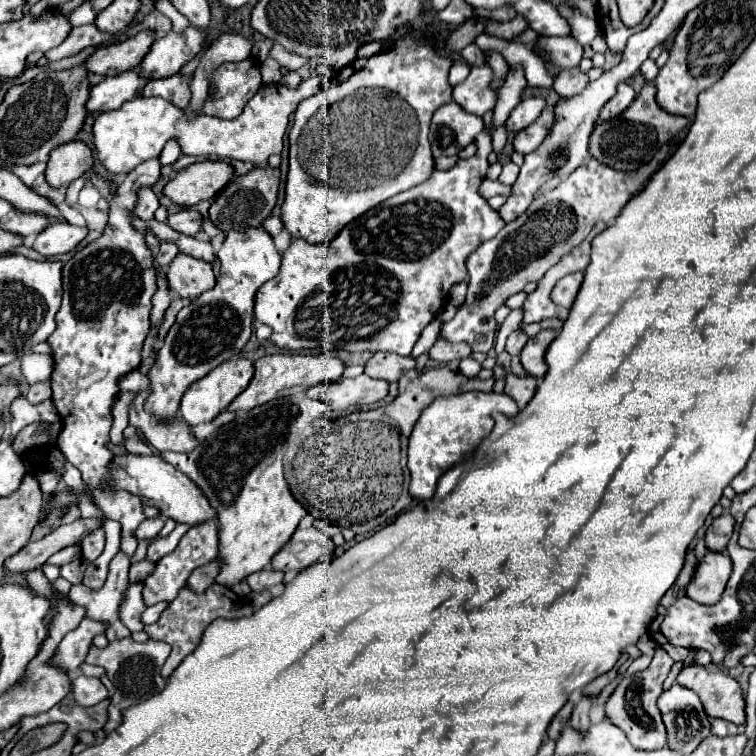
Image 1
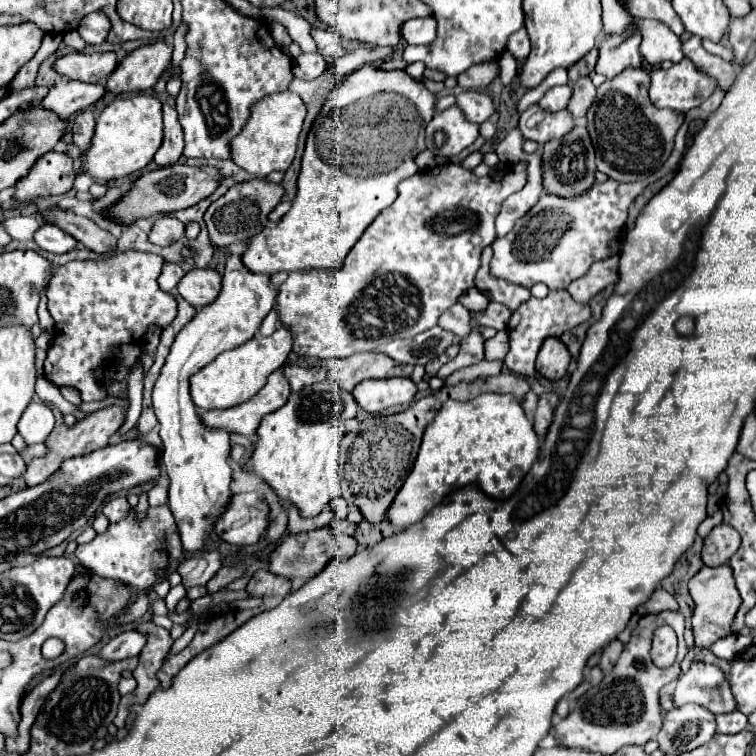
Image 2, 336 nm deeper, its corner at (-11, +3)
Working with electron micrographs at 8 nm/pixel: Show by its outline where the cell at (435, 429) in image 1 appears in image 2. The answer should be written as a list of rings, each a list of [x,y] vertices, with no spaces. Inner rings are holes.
[[[482,393],[474,401],[446,401],[436,419],[426,427],[414,469],[400,487],[386,517],[396,529],[420,523],[448,493],[478,485],[492,499],[508,499],[540,455],[532,421],[512,395]]]

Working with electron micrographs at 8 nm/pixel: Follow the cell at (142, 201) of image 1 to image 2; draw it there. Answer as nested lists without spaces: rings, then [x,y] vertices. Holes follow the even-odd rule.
[[[170,103],[162,105],[162,117],[164,117],[164,141],[154,155],[154,161],[160,167],[176,163],[184,151],[184,131],[180,129],[178,113]]]

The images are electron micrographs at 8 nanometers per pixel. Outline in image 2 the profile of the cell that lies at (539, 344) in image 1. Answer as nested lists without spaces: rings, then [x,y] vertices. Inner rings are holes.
[[[548,337],[540,347],[540,353],[536,359],[536,371],[550,381],[562,379],[568,373],[570,359],[572,357],[560,339]]]

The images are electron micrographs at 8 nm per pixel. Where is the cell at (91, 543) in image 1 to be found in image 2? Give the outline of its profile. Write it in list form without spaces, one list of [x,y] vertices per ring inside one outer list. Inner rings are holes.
[[[112,497],[110,501],[106,501],[106,503],[104,503],[102,513],[110,519],[110,523],[114,523],[114,521],[124,519],[124,517],[126,517],[126,513],[128,513],[128,509],[130,509],[130,505],[128,505],[126,497]]]

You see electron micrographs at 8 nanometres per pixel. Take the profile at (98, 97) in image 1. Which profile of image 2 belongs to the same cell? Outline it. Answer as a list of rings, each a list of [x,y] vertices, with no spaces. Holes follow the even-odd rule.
[[[62,79],[50,87],[48,95],[40,103],[42,107],[54,111],[60,119],[68,119],[70,115],[94,105],[104,93],[106,89],[102,85]]]

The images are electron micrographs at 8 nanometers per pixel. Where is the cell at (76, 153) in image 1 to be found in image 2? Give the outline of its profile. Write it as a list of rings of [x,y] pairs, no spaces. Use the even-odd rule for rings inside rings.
[[[48,151],[34,163],[30,173],[14,185],[14,197],[16,201],[30,201],[36,197],[62,195],[72,189],[74,179],[72,159],[62,151]]]

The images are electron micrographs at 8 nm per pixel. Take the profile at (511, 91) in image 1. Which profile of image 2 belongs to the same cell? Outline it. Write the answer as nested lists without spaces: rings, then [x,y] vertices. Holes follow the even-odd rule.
[[[518,29],[516,33],[512,33],[512,37],[508,37],[508,45],[506,49],[516,57],[516,59],[526,59],[530,53],[530,39],[526,29]]]

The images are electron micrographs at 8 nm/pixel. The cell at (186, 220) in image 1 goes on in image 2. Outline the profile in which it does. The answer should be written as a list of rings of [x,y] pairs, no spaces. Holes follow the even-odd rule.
[[[164,215],[164,217],[156,217],[156,221],[148,233],[148,241],[154,245],[160,245],[160,247],[166,247],[166,245],[176,243],[182,235],[184,235],[184,223],[180,223],[174,217]]]

